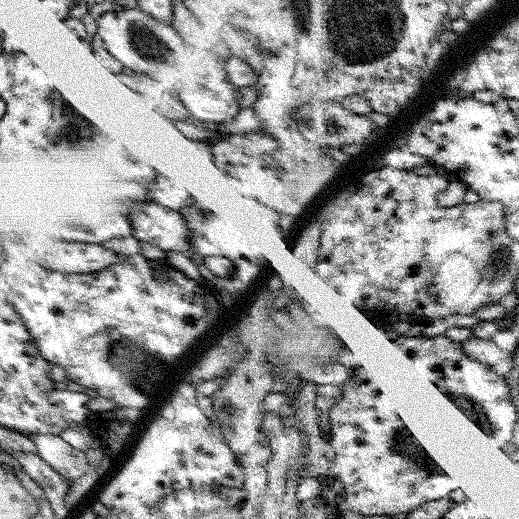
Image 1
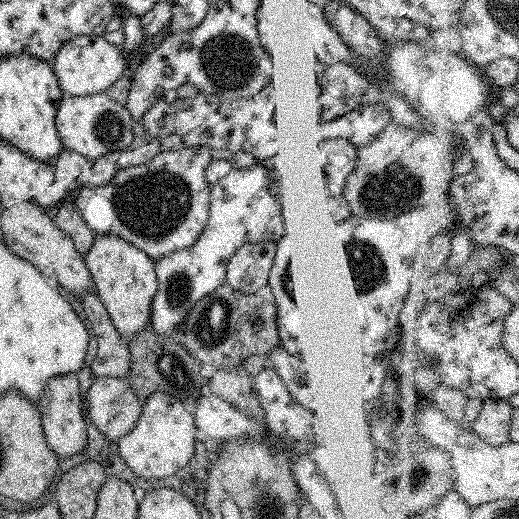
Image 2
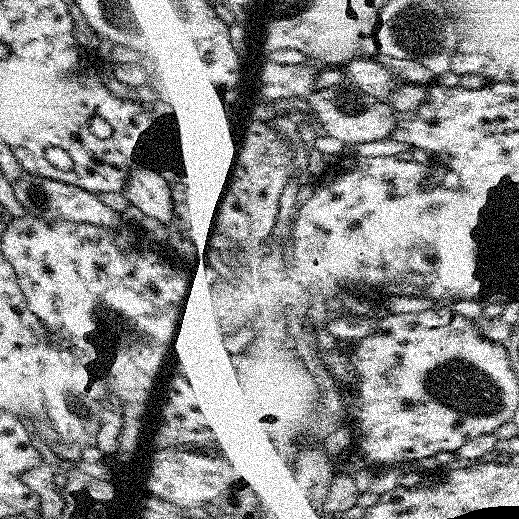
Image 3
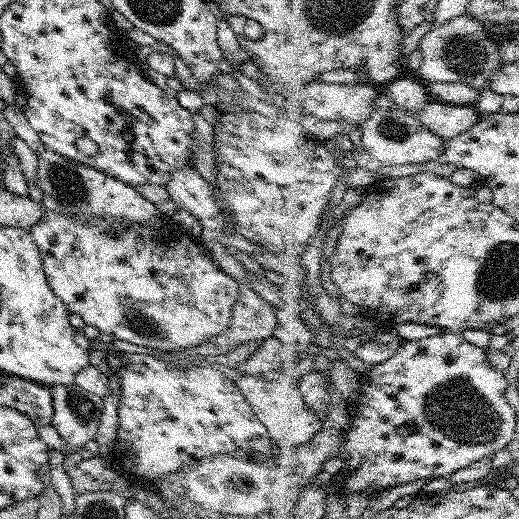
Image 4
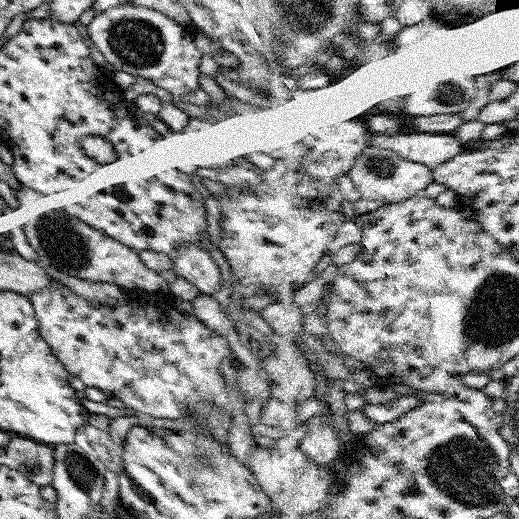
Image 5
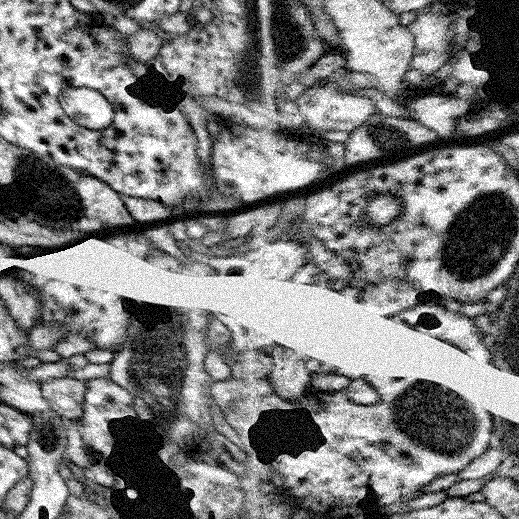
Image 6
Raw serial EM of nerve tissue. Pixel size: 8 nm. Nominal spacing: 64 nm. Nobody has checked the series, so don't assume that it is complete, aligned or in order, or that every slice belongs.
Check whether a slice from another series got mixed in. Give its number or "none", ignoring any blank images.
2

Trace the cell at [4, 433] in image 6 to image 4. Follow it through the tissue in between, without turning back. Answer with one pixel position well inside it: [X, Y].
[33, 399]

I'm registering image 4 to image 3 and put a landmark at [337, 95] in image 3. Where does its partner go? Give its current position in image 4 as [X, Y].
[380, 116]

